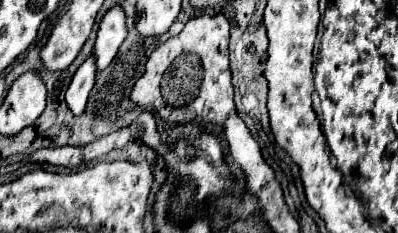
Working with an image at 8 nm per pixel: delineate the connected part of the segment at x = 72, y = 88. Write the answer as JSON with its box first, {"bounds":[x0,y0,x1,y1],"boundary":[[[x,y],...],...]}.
{"bounds":[66,56,96,116],"boundary":[[[88,56],[88,60],[78,68],[74,74],[68,90],[66,90],[66,106],[74,116],[80,116],[86,108],[88,94],[94,86],[96,70],[94,70],[94,56]]]}

